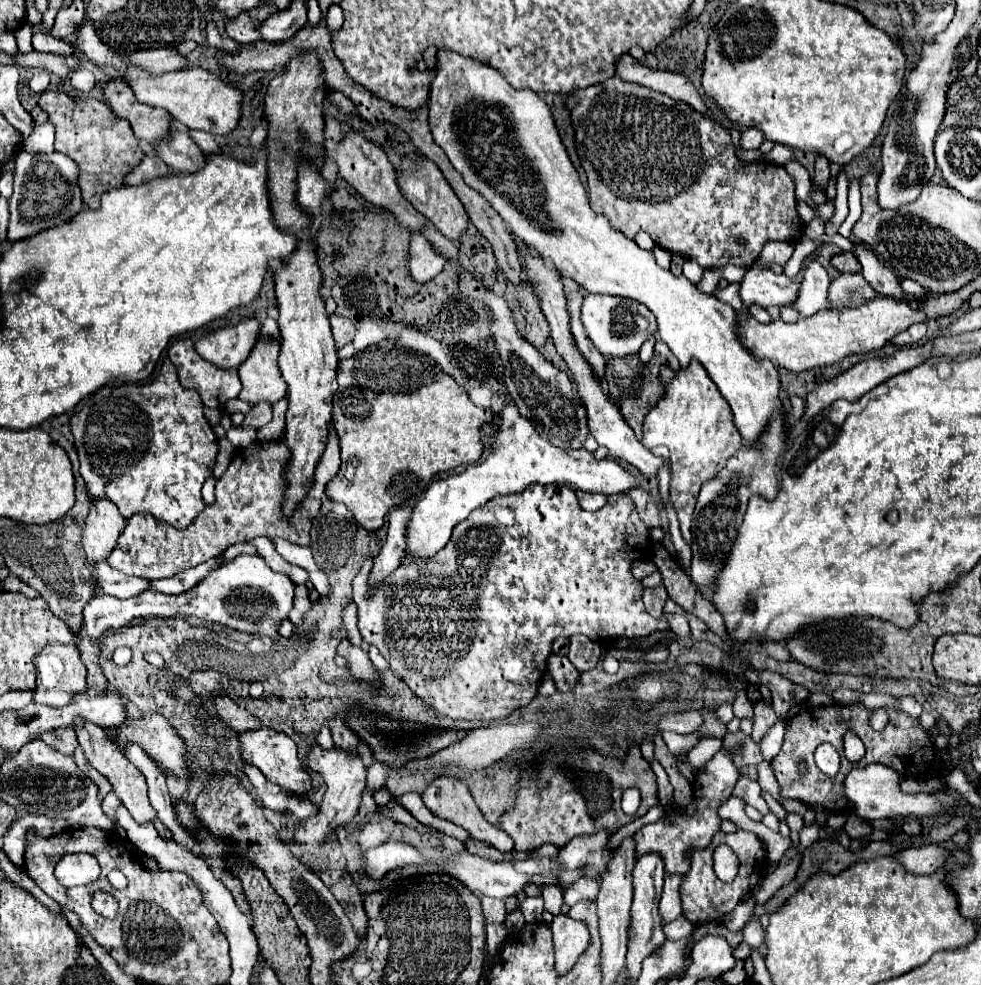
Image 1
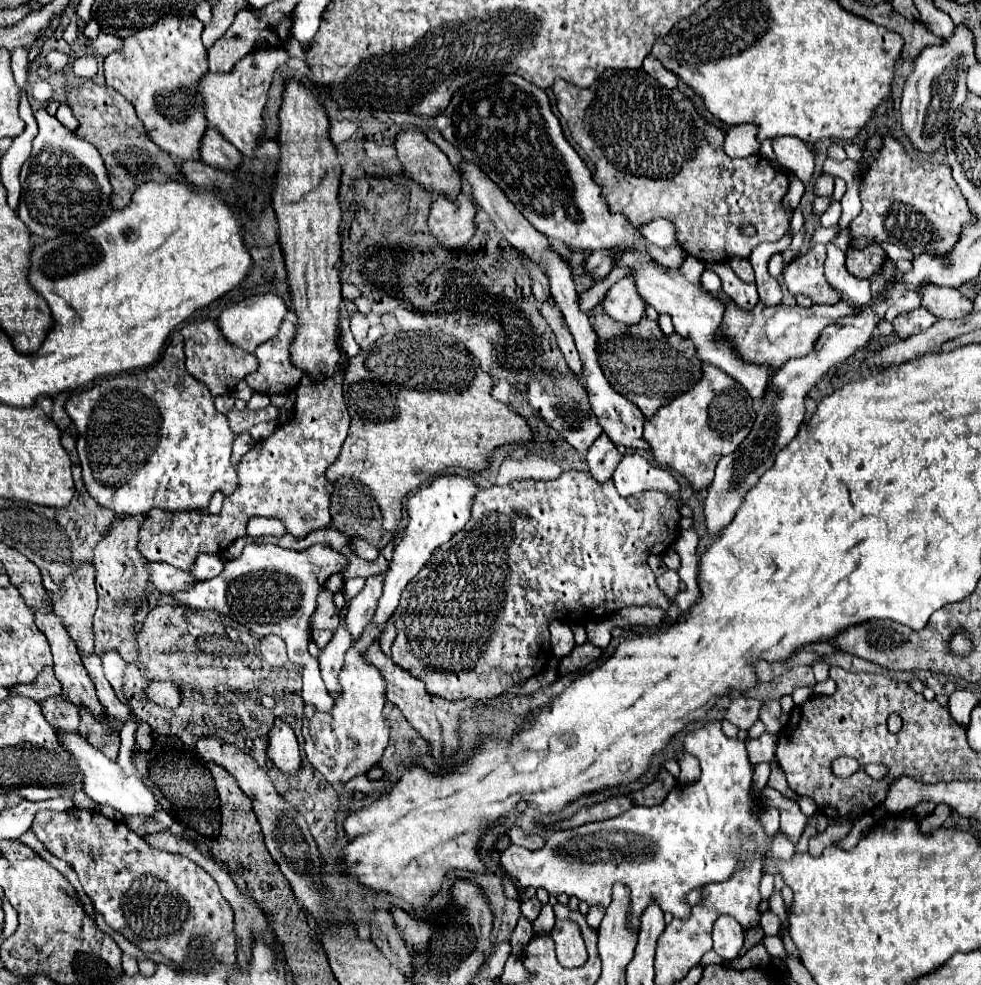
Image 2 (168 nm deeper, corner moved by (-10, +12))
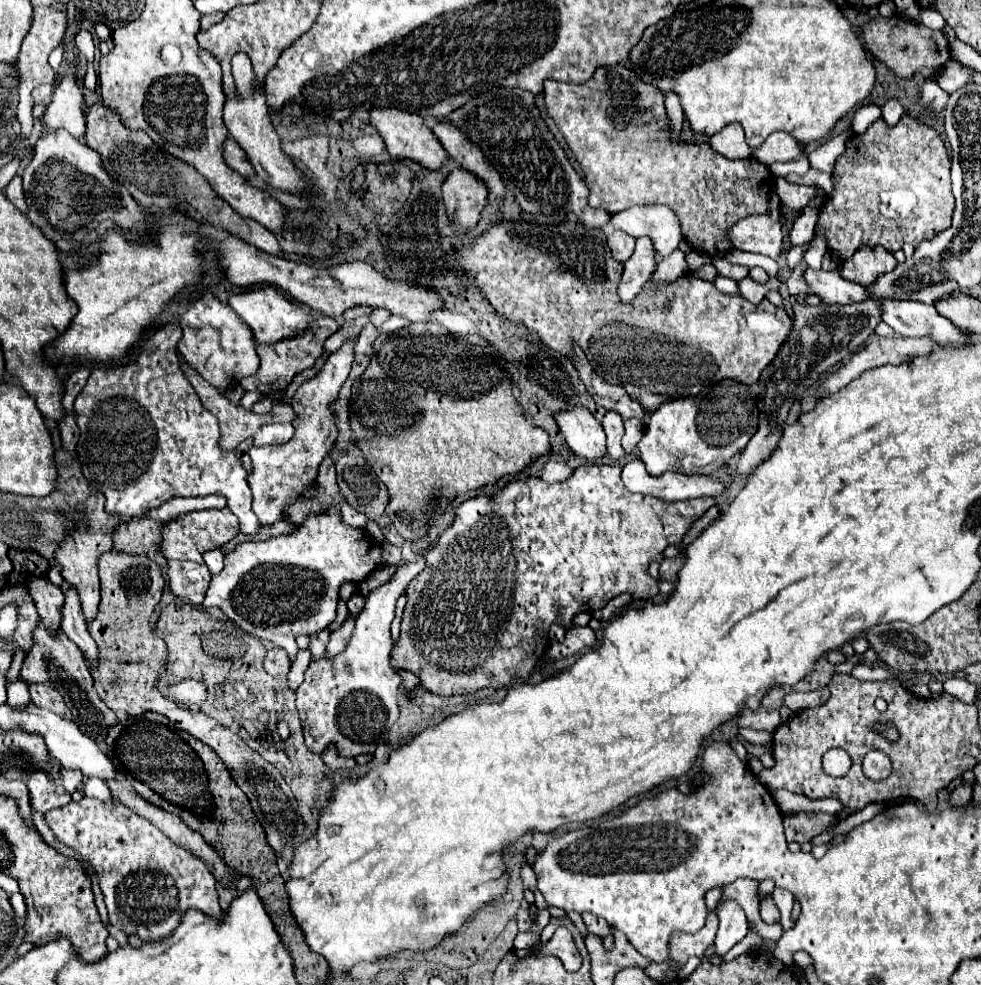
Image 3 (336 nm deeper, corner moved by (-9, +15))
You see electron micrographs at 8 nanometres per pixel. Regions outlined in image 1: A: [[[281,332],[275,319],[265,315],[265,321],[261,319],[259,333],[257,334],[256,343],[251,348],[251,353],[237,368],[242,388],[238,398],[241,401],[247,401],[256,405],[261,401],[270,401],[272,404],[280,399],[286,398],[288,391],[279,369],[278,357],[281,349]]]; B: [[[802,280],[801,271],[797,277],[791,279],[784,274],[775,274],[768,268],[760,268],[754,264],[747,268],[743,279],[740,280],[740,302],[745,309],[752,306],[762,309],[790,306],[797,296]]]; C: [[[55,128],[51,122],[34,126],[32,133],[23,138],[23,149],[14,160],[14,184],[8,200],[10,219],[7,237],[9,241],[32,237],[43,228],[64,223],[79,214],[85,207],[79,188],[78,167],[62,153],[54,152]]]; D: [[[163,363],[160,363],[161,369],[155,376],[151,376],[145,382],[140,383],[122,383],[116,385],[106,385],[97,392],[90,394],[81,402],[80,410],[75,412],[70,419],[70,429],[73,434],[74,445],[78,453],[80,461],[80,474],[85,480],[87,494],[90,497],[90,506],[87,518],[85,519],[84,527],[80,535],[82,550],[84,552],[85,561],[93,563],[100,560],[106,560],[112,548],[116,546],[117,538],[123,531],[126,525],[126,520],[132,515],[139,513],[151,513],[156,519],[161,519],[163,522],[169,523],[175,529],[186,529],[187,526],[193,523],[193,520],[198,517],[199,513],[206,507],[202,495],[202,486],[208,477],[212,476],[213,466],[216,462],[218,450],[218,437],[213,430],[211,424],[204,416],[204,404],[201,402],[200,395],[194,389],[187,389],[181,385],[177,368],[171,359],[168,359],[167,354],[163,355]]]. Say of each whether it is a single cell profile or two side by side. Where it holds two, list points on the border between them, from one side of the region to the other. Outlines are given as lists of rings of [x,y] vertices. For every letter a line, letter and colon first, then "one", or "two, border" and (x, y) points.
A: one
B: one
C: two, border (22, 152), (43, 155), (54, 152)
D: two, border (90, 498), (103, 496), (108, 498), (125, 520)

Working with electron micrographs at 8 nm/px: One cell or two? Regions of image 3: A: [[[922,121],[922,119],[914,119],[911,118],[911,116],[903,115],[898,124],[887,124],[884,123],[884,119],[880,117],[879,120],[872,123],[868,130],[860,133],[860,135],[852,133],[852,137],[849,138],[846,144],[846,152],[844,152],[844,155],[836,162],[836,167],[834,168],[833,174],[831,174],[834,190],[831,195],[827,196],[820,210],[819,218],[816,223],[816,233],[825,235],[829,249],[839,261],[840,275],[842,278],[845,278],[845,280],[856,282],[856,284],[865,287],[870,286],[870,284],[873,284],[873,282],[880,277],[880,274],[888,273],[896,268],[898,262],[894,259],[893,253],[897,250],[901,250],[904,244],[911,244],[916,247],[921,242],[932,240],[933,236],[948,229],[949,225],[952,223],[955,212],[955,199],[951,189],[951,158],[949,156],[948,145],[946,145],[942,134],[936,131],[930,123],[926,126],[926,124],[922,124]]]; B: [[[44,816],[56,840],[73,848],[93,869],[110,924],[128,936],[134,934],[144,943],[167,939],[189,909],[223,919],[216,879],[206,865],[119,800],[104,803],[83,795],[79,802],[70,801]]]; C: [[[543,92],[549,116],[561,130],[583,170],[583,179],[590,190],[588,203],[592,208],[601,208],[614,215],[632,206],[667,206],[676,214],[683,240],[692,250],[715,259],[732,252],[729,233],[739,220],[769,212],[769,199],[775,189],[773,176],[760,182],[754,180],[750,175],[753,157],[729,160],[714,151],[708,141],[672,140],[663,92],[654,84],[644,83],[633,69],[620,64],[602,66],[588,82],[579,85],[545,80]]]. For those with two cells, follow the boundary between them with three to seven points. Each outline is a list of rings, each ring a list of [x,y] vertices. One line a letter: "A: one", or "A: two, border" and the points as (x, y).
A: two, border (892, 253), (878, 244), (862, 245), (839, 263)
B: one
C: one

